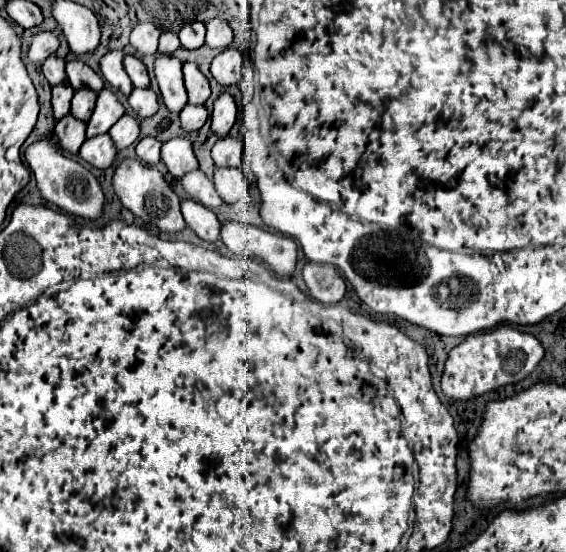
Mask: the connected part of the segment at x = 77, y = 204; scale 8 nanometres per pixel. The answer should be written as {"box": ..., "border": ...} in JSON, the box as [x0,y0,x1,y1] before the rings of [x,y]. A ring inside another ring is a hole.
{"box":[25,141,103,219],"border":[[[35,141],[25,149],[25,159],[37,179],[37,187],[41,195],[49,201],[61,207],[63,211],[71,215],[79,215],[83,219],[97,219],[103,211],[103,191],[99,181],[93,173],[89,173],[83,165],[79,165],[75,159],[69,159],[57,151],[57,147],[49,141]]]}

